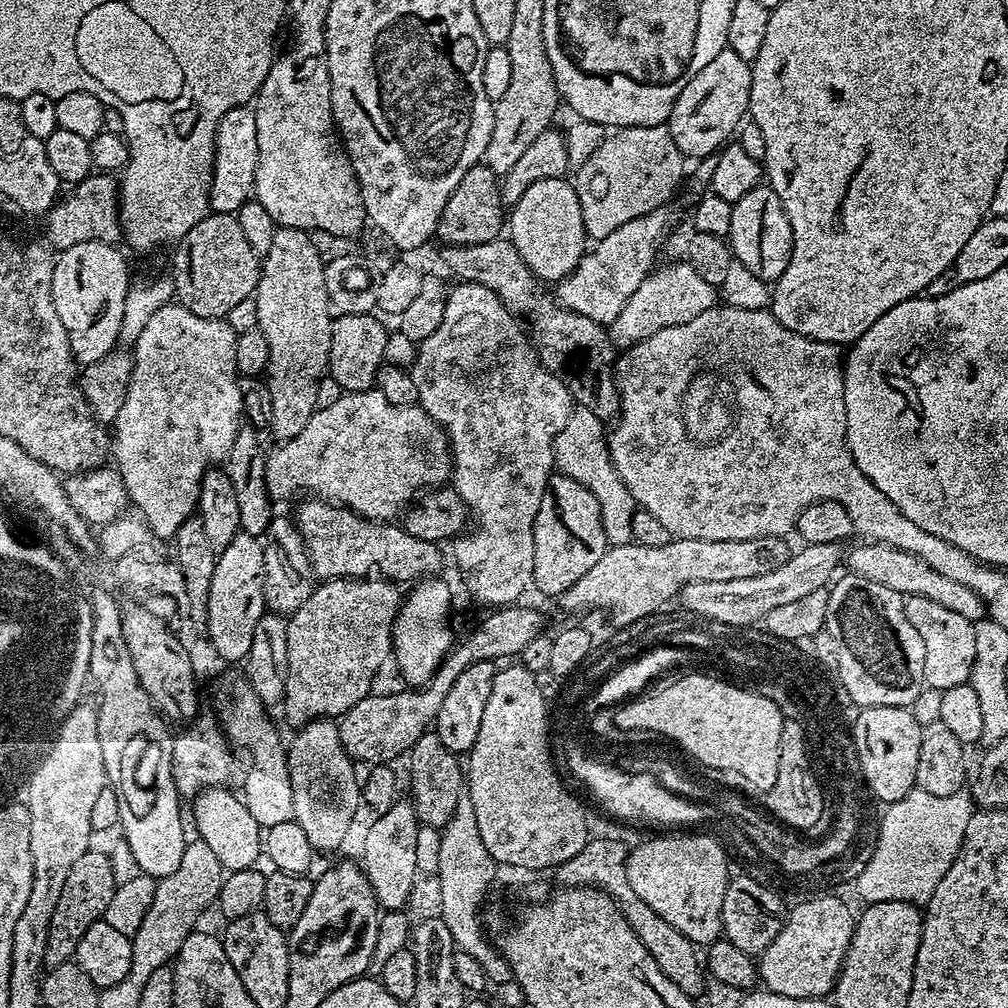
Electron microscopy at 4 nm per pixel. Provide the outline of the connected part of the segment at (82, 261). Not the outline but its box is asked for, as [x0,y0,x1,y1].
[52,240,128,365]

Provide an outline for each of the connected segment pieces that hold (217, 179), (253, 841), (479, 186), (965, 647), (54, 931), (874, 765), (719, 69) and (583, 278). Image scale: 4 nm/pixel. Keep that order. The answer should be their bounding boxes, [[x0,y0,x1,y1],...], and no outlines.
[[212,105,258,214],[190,786,262,872],[436,162,506,246],[904,596,974,692],[44,850,116,969],[856,706,922,799],[666,47,751,158],[555,206,672,326]]

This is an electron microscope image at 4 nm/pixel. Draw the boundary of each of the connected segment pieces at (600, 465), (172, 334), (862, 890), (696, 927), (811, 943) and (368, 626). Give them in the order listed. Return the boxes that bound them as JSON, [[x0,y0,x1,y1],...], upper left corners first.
[[554,407,638,544],[110,302,242,541],[855,790,974,906],[626,830,730,946],[758,894,856,998],[282,578,402,726]]

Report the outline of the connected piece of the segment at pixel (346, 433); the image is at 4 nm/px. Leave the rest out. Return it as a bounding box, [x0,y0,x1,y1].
[266,386,452,522]

